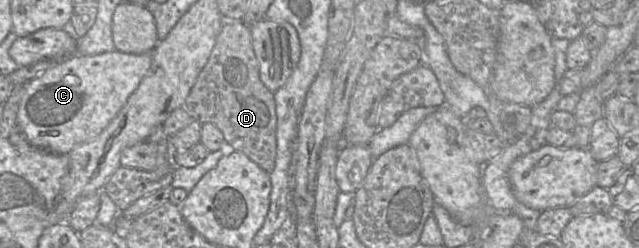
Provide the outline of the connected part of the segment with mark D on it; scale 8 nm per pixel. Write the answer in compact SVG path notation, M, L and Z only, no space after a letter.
M242 19L224 22L209 59L185 100L184 108L200 124L216 125L235 151L243 152L269 174L273 170L277 155L274 92L260 79L251 29Z

